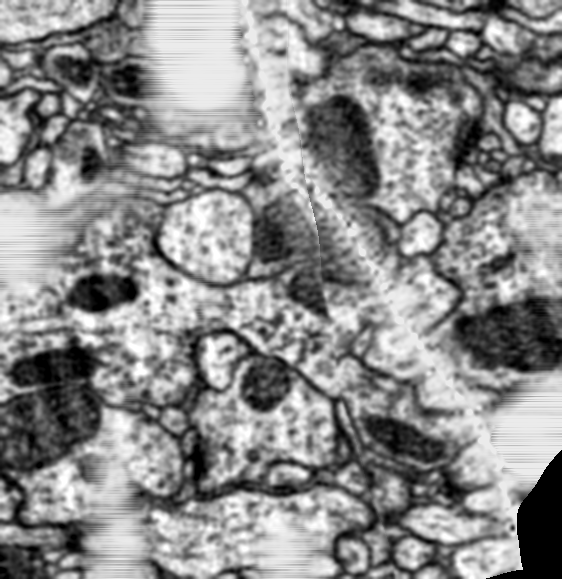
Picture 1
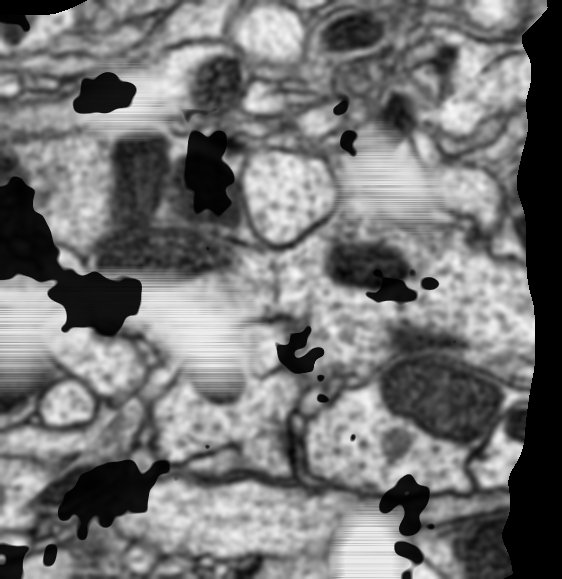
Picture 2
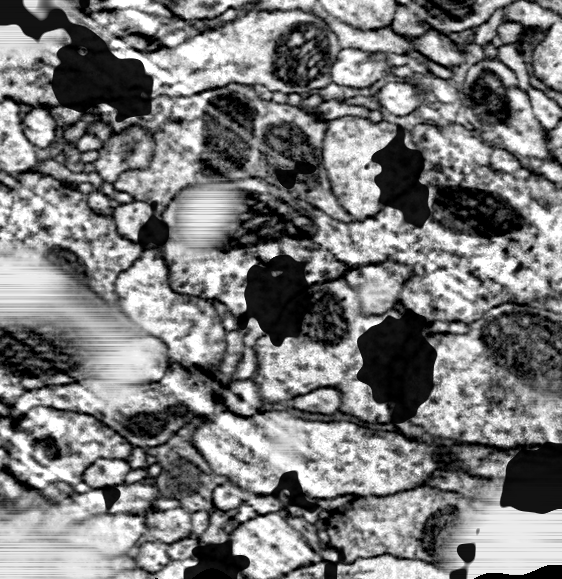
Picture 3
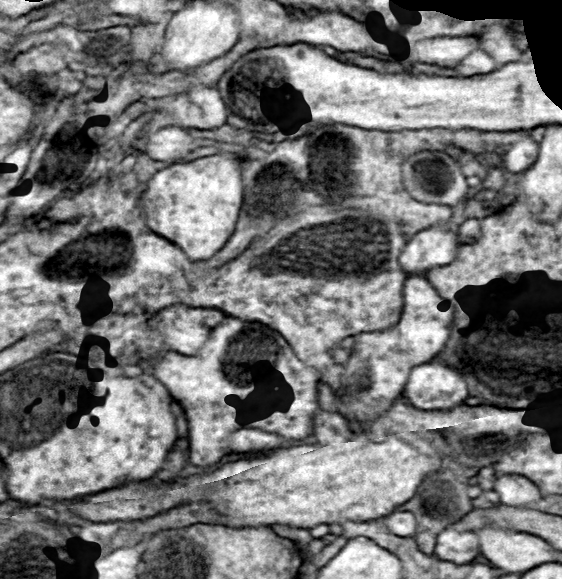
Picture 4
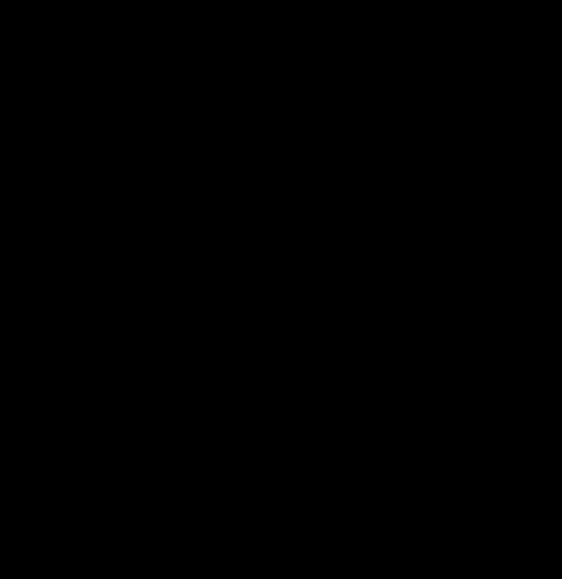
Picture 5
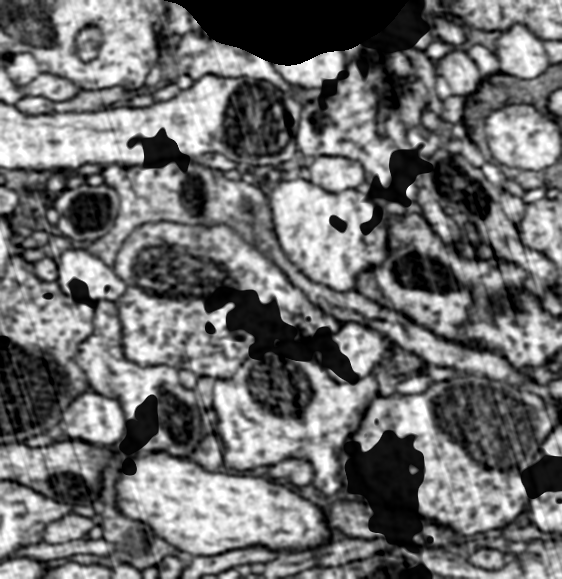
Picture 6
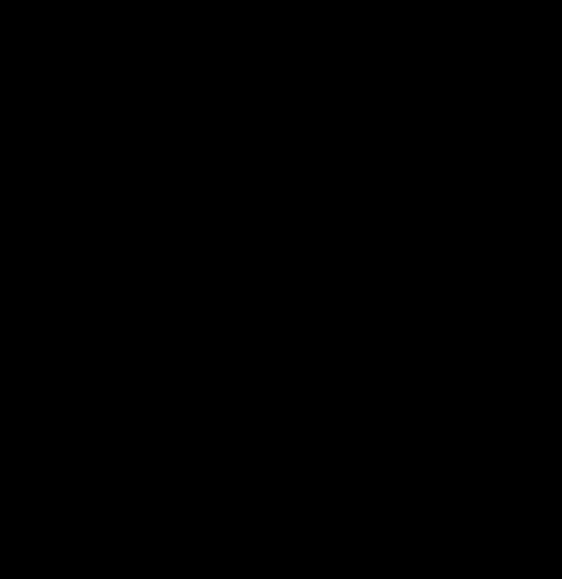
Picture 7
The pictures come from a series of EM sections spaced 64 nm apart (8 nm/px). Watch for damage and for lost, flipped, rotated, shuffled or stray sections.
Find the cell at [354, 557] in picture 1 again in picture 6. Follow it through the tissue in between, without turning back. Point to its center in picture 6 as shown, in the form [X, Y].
[168, 570]

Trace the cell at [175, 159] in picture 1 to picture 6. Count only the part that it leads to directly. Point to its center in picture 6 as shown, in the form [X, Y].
[333, 175]

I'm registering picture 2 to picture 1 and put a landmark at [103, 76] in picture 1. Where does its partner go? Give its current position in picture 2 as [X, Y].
[378, 27]

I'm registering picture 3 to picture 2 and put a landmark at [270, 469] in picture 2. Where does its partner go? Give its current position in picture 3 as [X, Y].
[368, 413]

